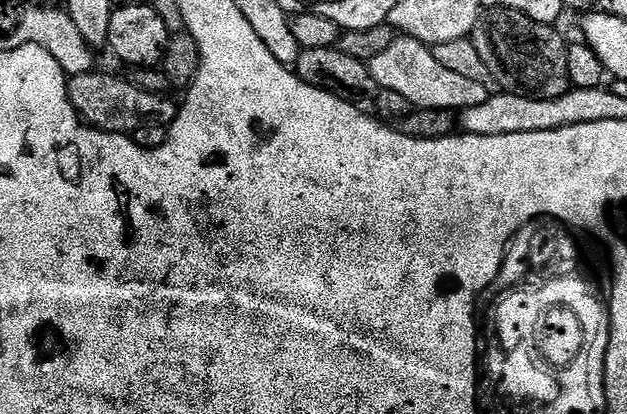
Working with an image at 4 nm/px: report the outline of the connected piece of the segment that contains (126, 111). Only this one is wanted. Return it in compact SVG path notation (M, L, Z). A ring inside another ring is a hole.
M94 70L87 74L68 77L69 101L78 116L91 128L101 132L123 132L132 134L141 125L172 125L179 111L178 105L168 100L169 96L145 92L138 88L132 79L121 76L108 76L105 72Z

